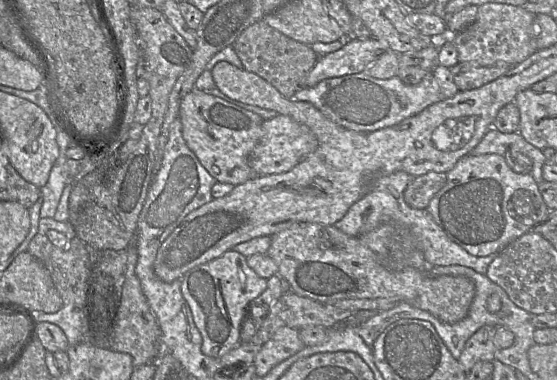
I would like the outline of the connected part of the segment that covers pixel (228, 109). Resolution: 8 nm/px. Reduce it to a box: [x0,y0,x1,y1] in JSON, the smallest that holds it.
[178,88,264,186]

